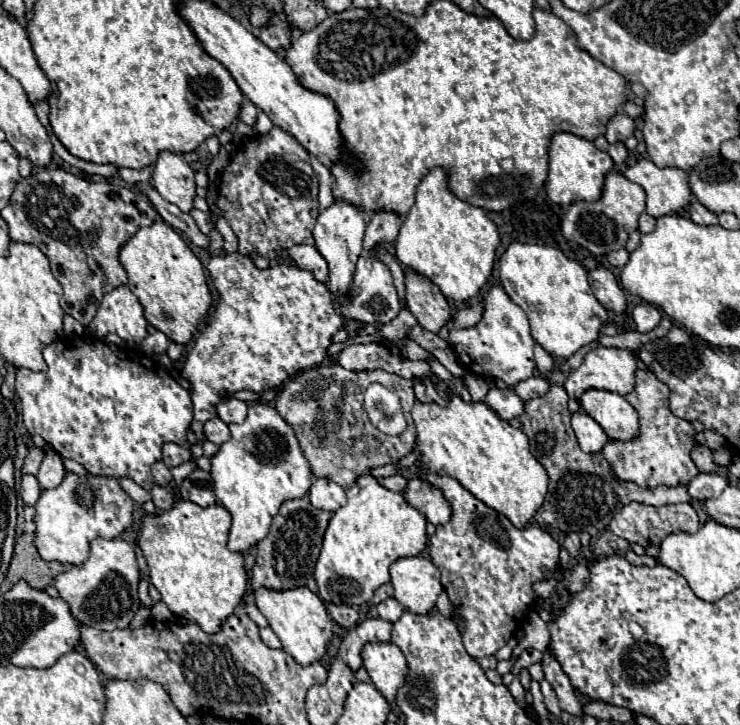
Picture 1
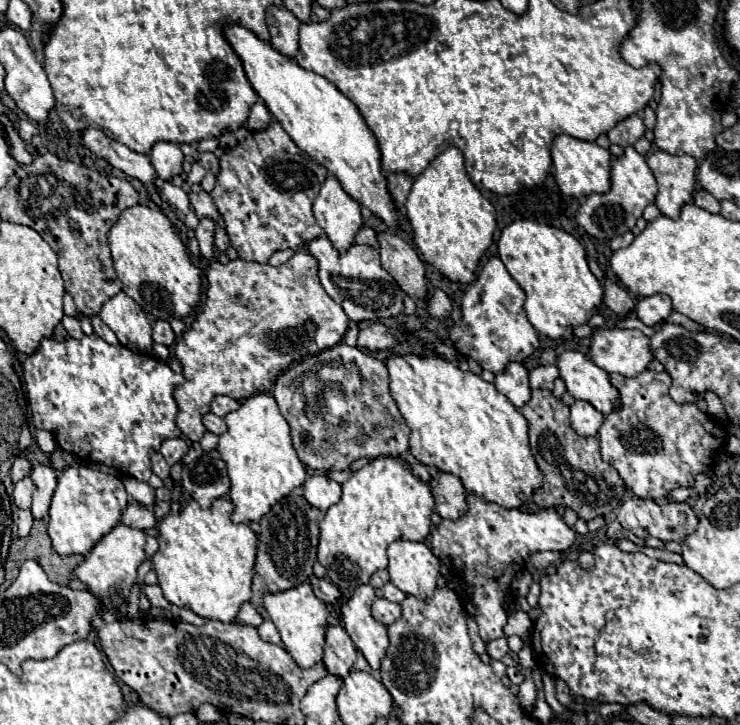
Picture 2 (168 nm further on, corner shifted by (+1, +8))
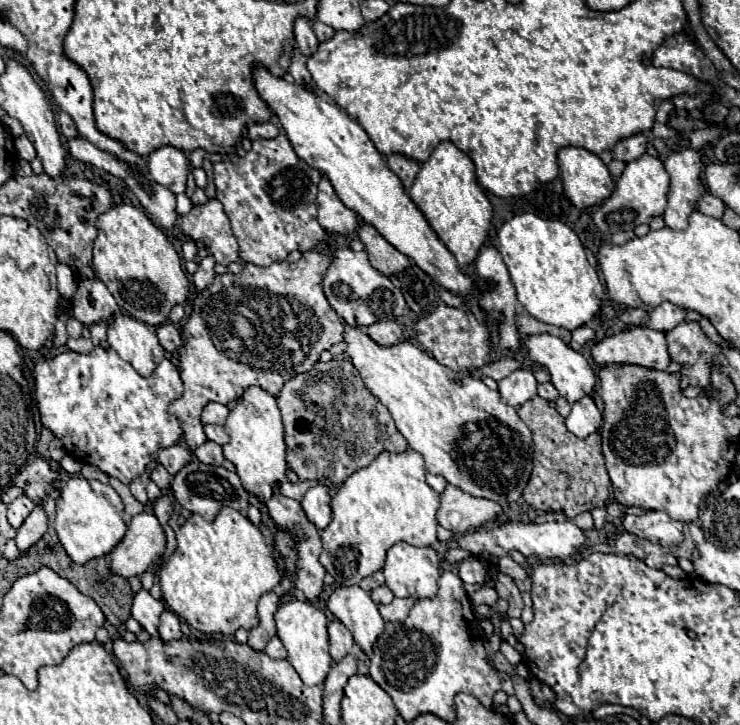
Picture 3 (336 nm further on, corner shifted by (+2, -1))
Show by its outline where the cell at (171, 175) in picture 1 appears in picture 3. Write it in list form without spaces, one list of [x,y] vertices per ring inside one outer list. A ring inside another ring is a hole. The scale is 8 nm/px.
[[[161,146],[149,154],[149,176],[157,184],[169,186],[175,194],[185,192],[185,182],[187,182],[187,158],[181,150],[173,146]]]

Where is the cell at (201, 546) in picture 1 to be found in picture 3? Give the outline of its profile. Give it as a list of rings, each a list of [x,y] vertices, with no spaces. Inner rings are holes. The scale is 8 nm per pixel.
[[[221,508],[213,522],[203,520],[199,514],[191,514],[187,522],[177,530],[177,548],[159,574],[159,586],[165,604],[177,616],[185,618],[191,628],[201,630],[203,634],[231,636],[237,632],[237,628],[251,630],[259,622],[257,600],[275,584],[279,584],[279,572],[271,550],[267,548],[263,532],[233,508]]]

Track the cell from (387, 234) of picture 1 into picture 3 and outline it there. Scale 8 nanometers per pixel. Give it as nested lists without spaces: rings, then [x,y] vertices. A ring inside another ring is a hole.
[[[393,154],[387,158],[387,166],[391,168],[391,172],[395,172],[403,184],[403,188],[411,188],[413,182],[415,182],[415,176],[419,172],[419,164],[413,162],[411,158],[407,156],[399,156],[399,154]]]

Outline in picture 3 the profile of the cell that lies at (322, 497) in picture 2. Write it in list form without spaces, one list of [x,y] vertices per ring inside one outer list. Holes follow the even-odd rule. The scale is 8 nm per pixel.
[[[313,486],[305,492],[301,500],[301,508],[305,510],[307,518],[323,530],[331,520],[333,520],[333,510],[331,510],[331,500],[333,500],[333,490],[327,486]]]

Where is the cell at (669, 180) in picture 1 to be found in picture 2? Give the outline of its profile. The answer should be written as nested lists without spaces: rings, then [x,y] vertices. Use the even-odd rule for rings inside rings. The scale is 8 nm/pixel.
[[[654,151],[648,155],[648,165],[658,181],[656,207],[670,219],[680,217],[682,205],[690,203],[696,185],[698,161],[690,155],[670,155]]]

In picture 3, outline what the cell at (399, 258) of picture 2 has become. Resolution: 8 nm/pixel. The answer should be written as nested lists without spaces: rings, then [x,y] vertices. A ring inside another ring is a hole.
[[[365,224],[359,228],[359,238],[365,244],[365,250],[369,254],[371,264],[385,276],[397,276],[399,272],[407,270],[411,266],[409,258],[401,254],[397,248],[393,248],[373,226]]]

